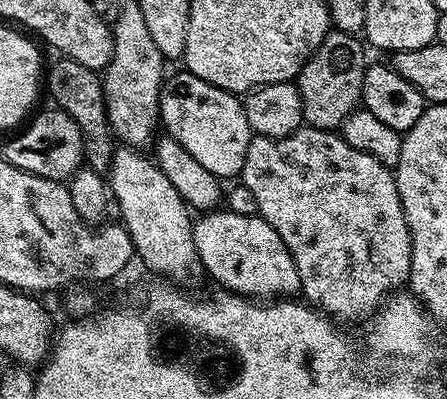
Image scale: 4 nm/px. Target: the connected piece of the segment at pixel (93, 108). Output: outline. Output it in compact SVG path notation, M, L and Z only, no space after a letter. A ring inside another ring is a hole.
M56 57L52 64L51 71L46 71L45 86L51 89L55 97L54 105L65 111L77 124L83 141L83 160L90 169L98 174L106 175L111 168L111 161L115 155L116 145L113 143L111 125L107 119L107 101L103 95L103 79L98 73L85 64L77 64L72 58ZM113 143L113 145L111 144Z

